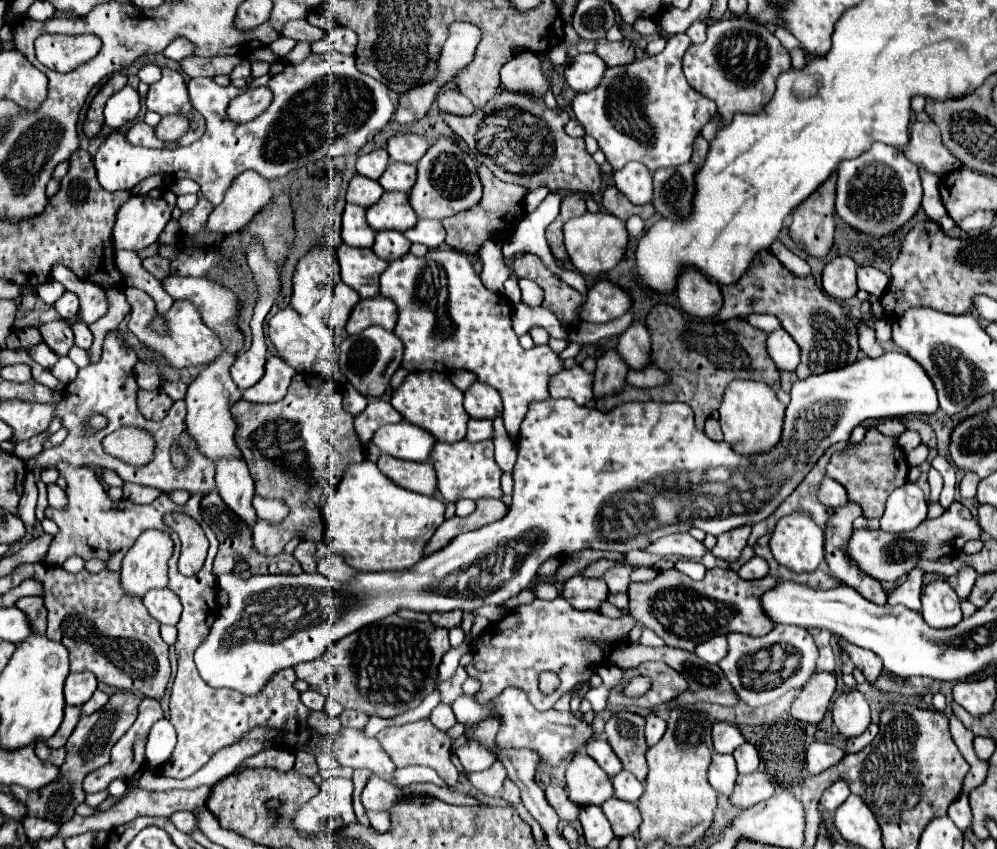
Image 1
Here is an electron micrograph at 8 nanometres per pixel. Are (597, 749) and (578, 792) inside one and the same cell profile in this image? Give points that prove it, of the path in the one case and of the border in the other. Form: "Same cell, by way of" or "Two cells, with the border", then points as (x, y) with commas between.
Two cells, with the border (583, 750), (612, 779)

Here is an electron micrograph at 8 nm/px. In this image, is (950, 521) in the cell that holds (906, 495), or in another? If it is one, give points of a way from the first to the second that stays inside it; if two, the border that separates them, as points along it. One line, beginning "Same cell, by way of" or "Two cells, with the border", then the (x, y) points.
Two cells, with the border (881, 529), (885, 532), (897, 534), (908, 532), (915, 530), (928, 517)

